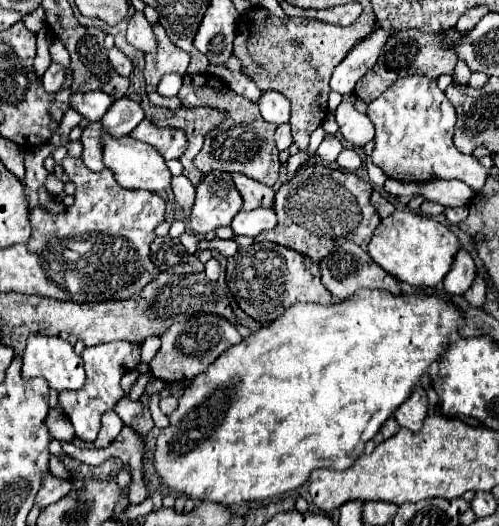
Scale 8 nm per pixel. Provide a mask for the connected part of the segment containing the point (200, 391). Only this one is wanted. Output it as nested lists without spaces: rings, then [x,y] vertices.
[[[360,289],[354,299],[334,303],[334,305],[296,303],[288,307],[280,315],[280,319],[268,323],[258,333],[252,333],[248,339],[242,339],[238,345],[232,345],[232,349],[226,349],[206,369],[206,373],[200,373],[192,379],[184,395],[178,399],[176,411],[170,413],[170,425],[160,429],[160,435],[156,439],[156,451],[152,455],[152,465],[170,493],[188,497],[200,503],[208,501],[208,503],[222,503],[222,505],[240,505],[240,503],[268,501],[268,499],[282,497],[302,487],[308,481],[310,473],[320,467],[336,469],[336,471],[348,469],[364,453],[366,441],[370,441],[378,433],[382,423],[408,399],[408,395],[412,393],[412,387],[418,383],[420,375],[428,369],[428,365],[432,361],[438,361],[448,341],[454,341],[460,337],[458,327],[460,327],[460,311],[452,303],[440,301],[440,297],[424,295],[420,291],[410,293],[410,295],[392,295],[388,291]]]

